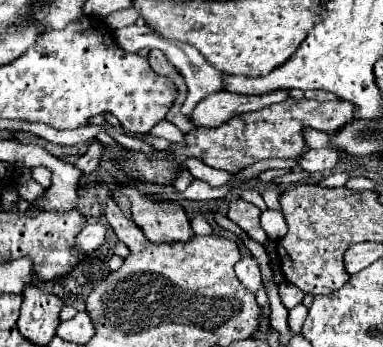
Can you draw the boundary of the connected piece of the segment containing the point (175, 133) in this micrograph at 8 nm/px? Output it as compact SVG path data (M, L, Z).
M168 120L158 122L158 124L150 130L150 134L160 136L160 138L166 138L166 140L170 140L170 142L174 142L174 144L184 144L184 134L182 134L172 122L168 122Z

